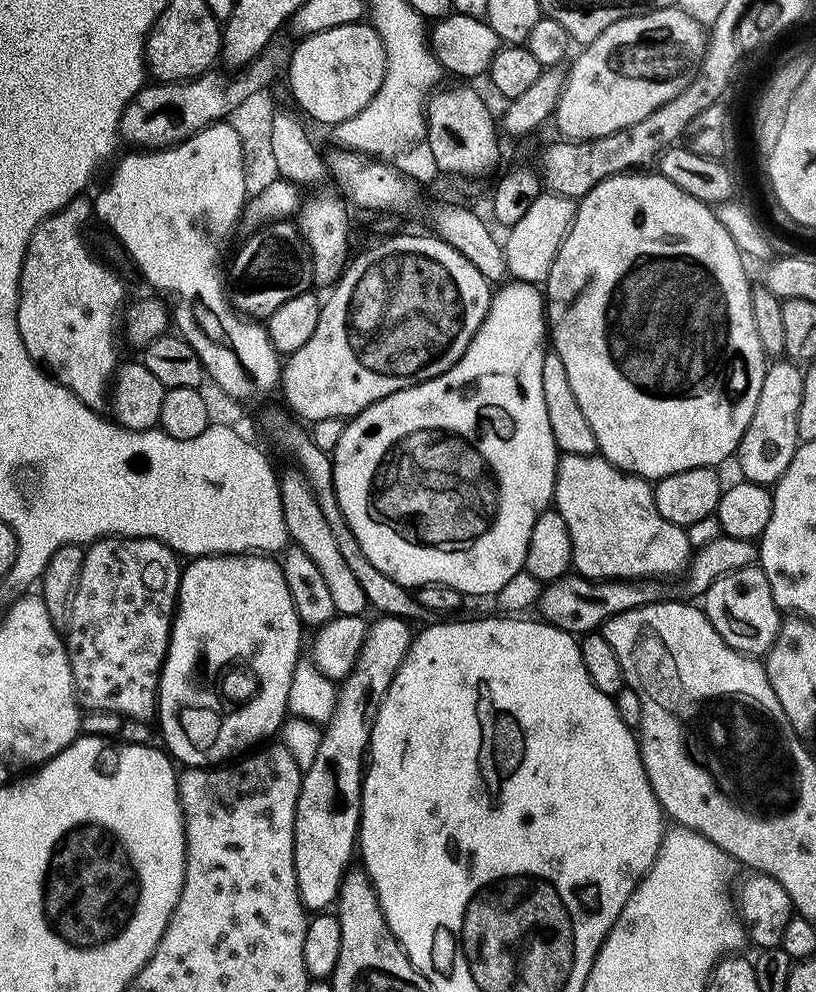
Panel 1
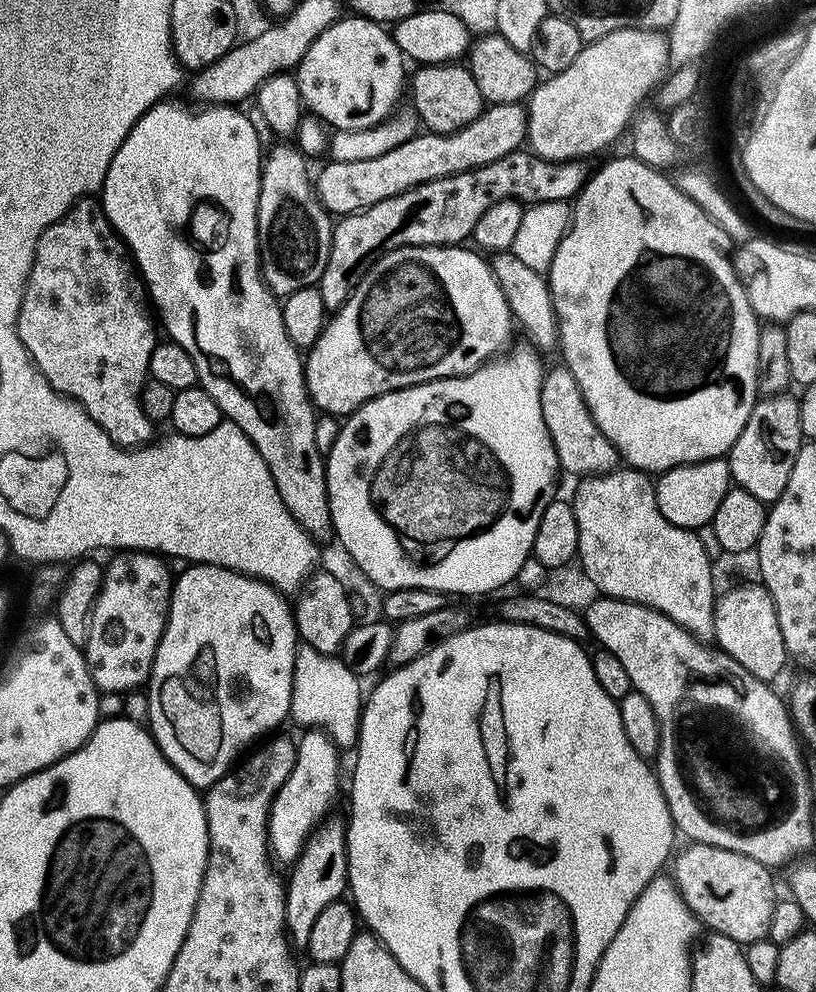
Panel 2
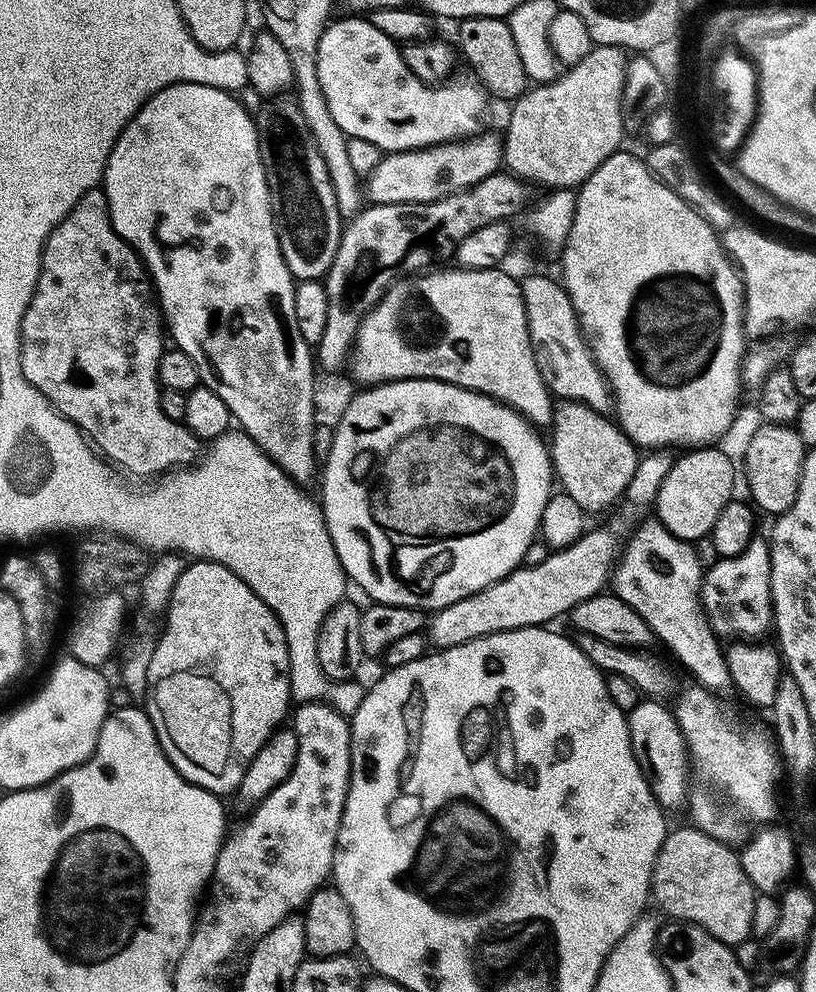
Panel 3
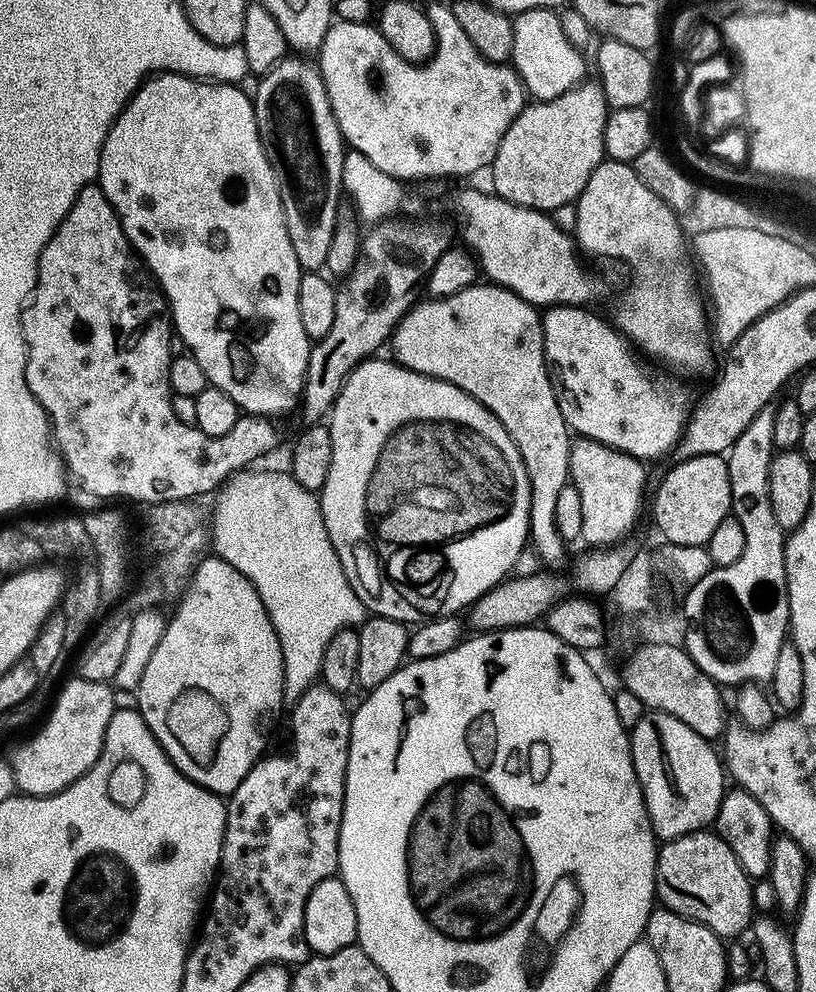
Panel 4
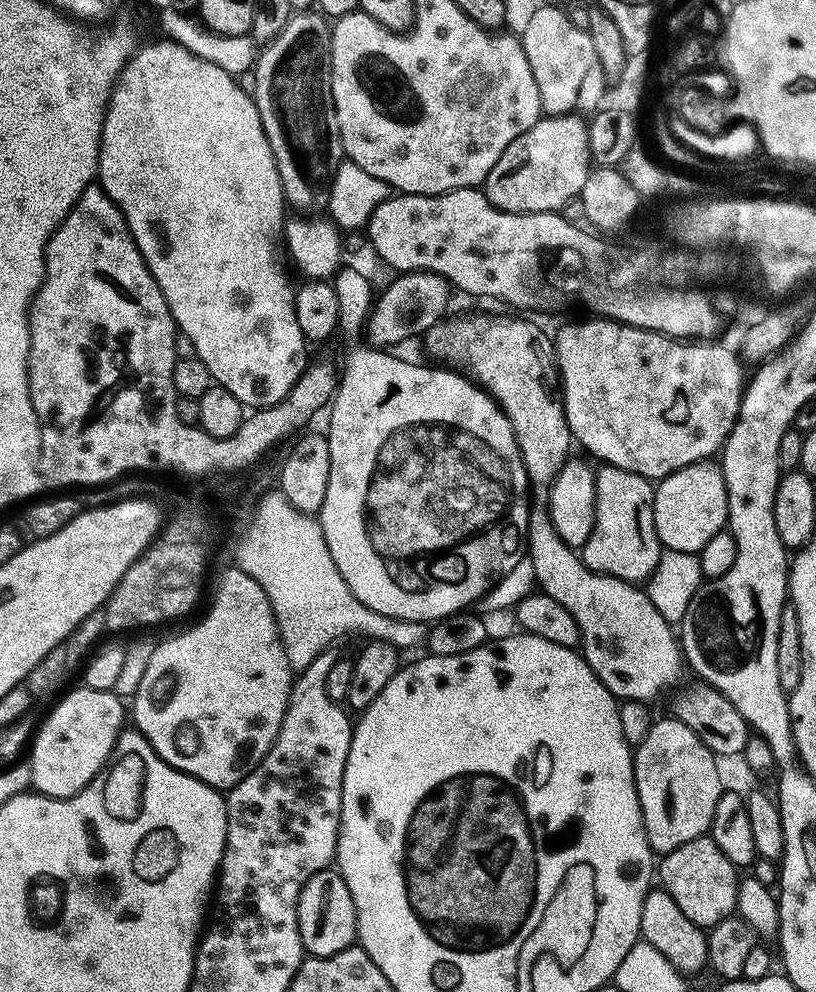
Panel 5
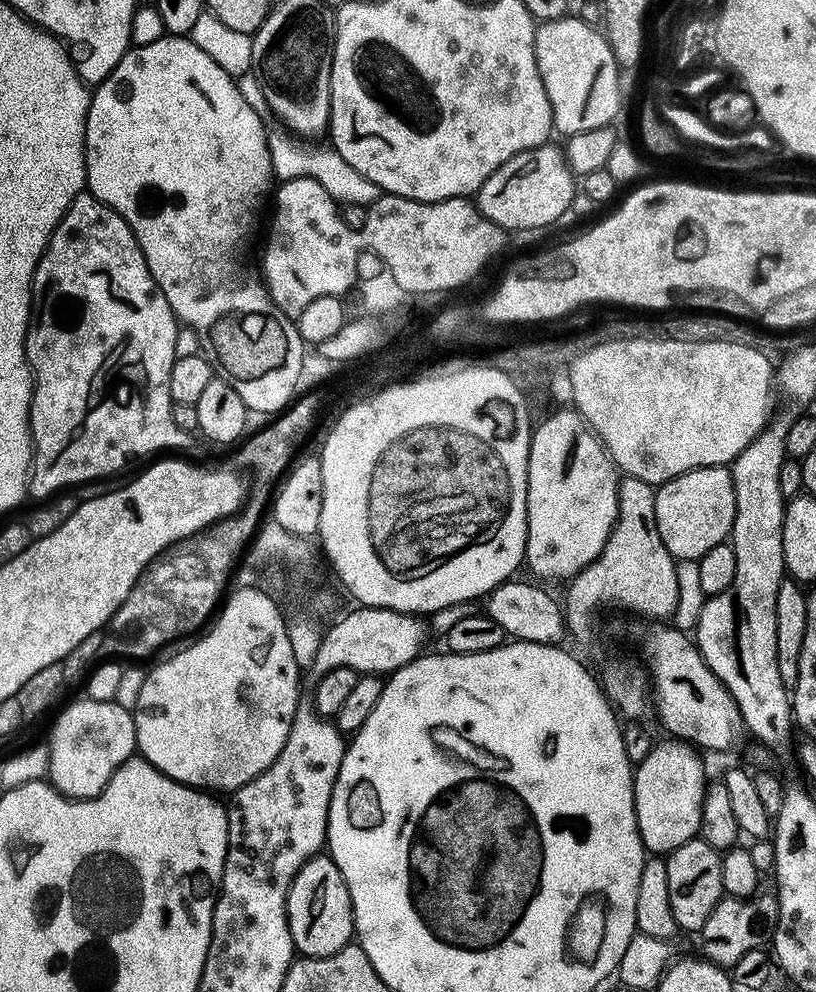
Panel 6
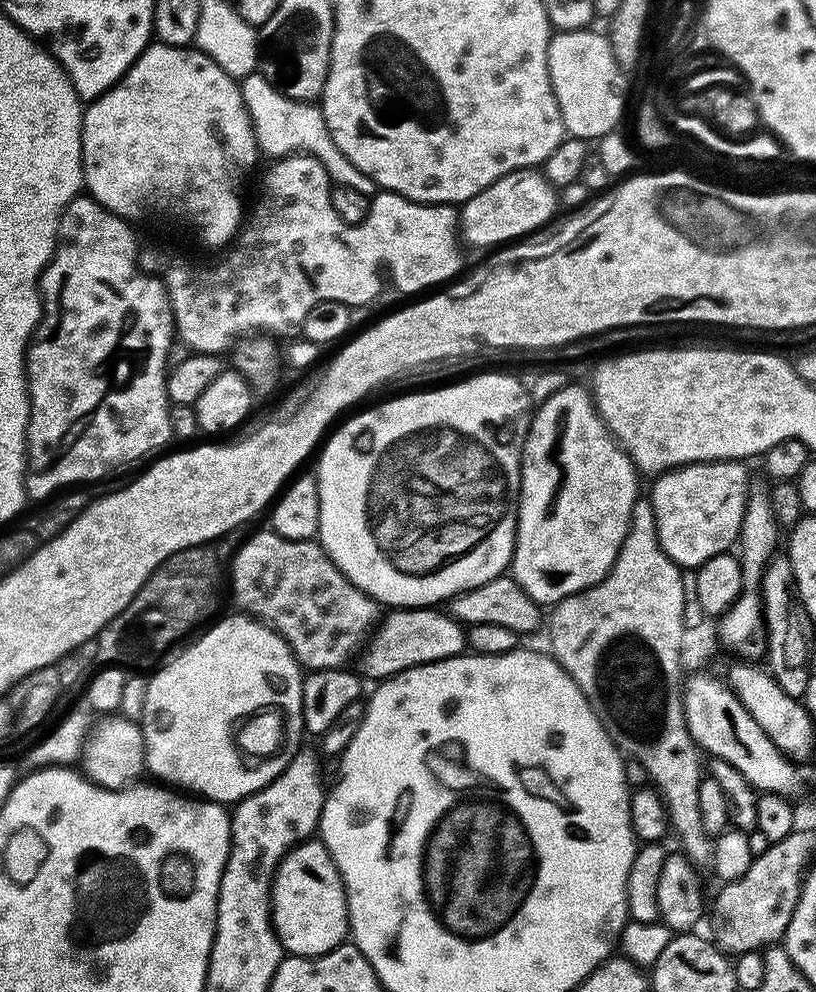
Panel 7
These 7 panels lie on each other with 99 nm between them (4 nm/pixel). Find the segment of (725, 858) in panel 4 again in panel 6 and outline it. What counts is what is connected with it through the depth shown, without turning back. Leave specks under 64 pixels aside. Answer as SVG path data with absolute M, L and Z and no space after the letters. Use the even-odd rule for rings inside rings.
M703 838L688 840L666 856L666 879L670 886L670 910L674 910L677 929L684 928L692 934L699 933L700 928L710 918L710 910L718 906L725 895L722 886L722 856Z

